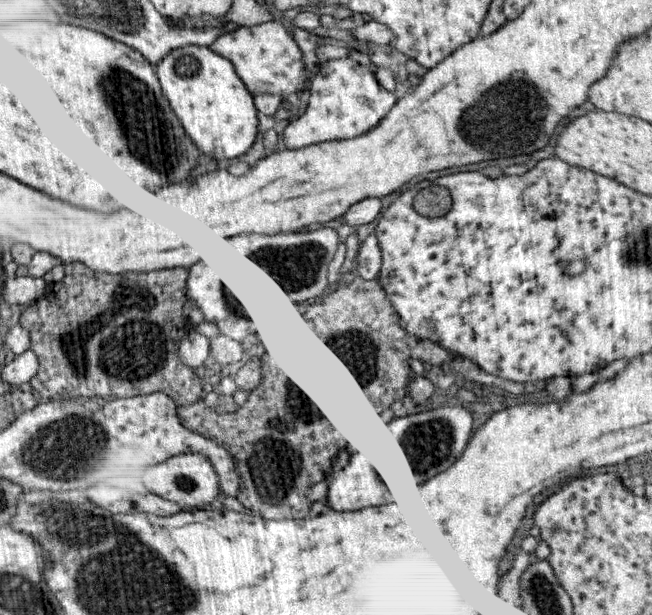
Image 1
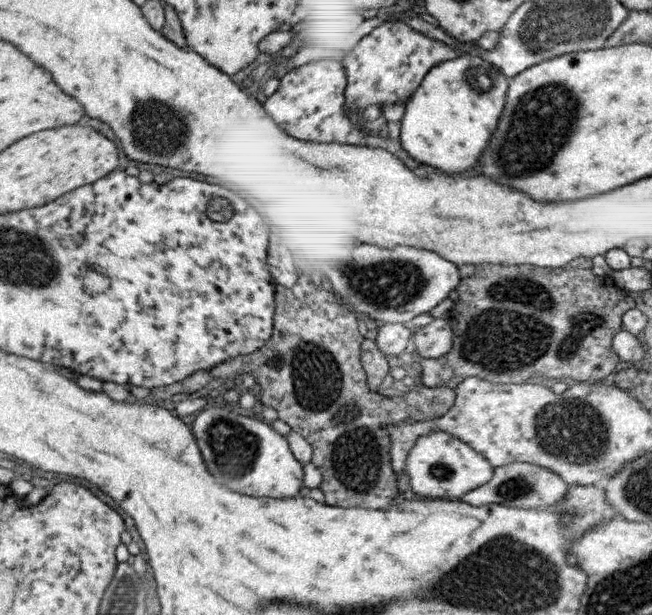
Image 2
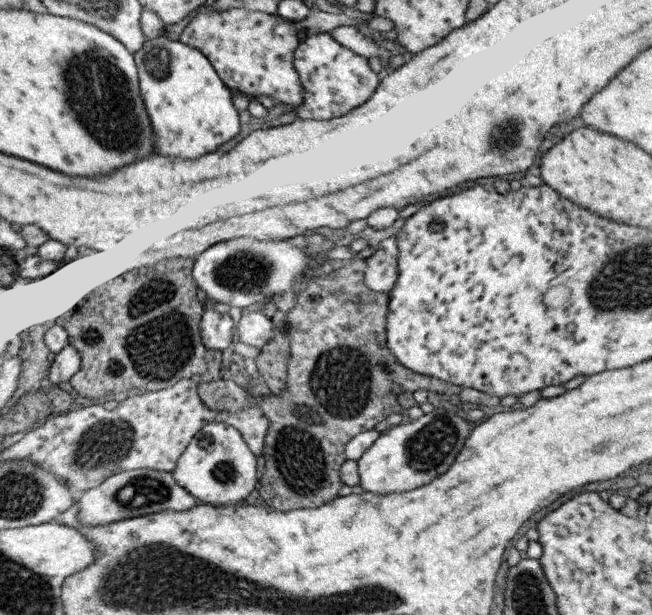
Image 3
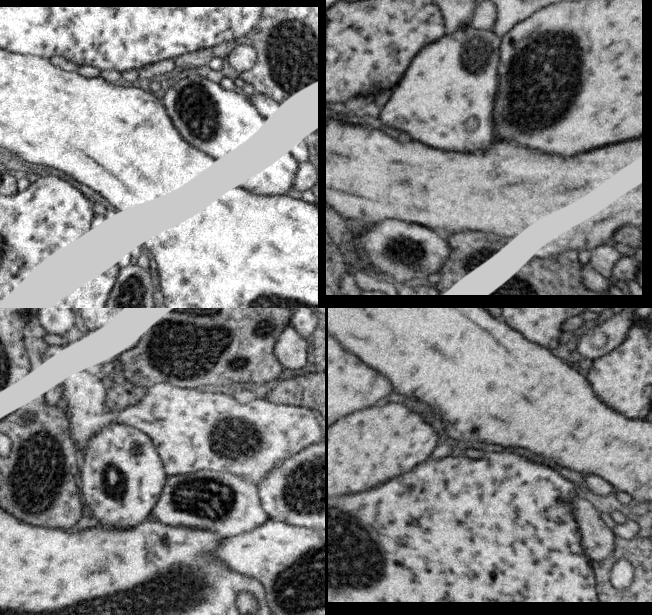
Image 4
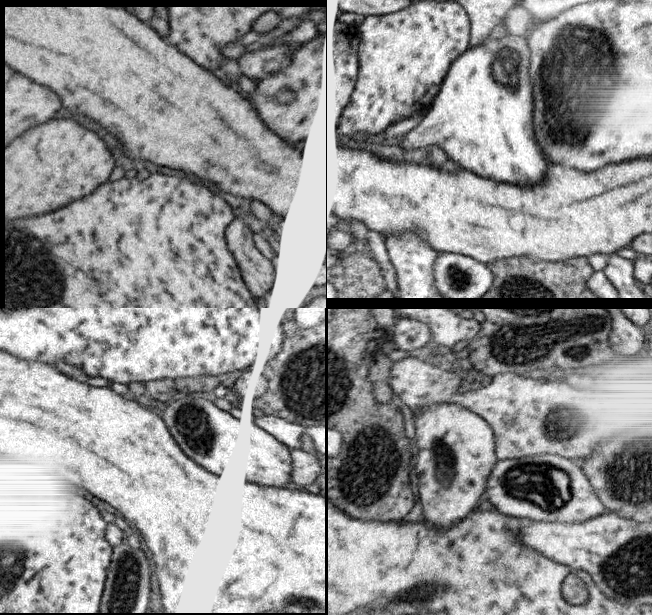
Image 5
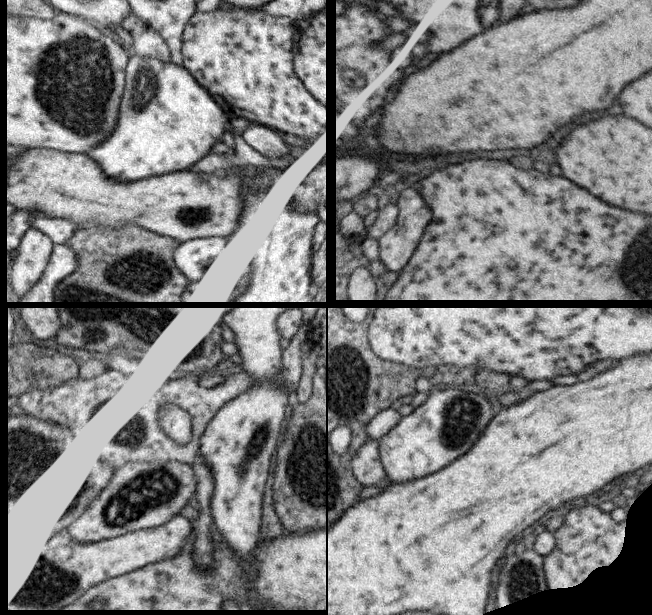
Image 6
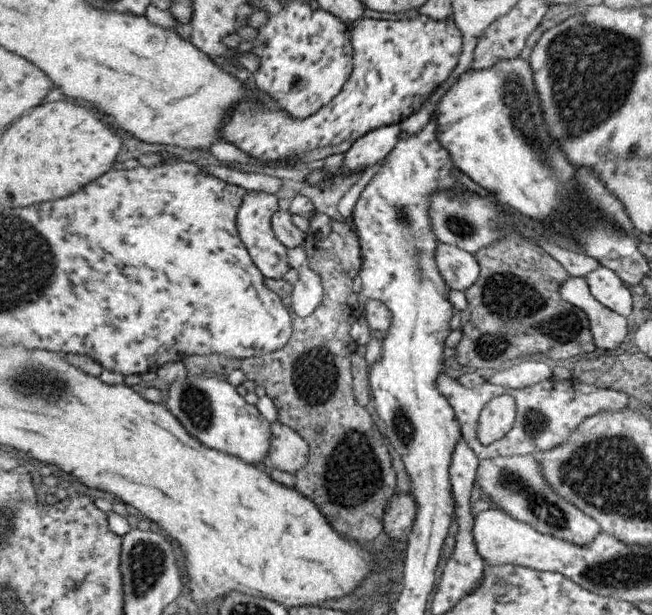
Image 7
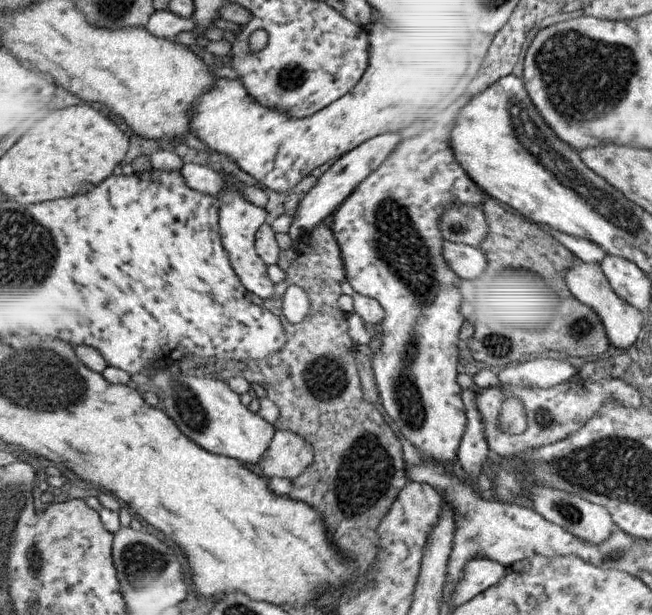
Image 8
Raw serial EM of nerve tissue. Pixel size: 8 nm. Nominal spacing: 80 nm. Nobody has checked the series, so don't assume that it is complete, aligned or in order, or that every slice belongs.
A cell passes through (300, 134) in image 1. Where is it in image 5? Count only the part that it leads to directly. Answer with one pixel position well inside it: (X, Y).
(299, 101)

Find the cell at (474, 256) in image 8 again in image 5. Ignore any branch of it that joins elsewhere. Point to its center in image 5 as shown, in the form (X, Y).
(461, 279)

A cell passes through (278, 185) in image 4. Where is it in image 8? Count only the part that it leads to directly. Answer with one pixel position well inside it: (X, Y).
(211, 413)

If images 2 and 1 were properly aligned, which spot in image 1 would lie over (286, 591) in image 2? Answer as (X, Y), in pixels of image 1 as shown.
(348, 594)

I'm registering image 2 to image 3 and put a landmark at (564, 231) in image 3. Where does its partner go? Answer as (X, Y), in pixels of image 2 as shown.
(91, 212)

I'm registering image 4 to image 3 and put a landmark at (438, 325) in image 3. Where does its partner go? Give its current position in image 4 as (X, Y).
(541, 590)

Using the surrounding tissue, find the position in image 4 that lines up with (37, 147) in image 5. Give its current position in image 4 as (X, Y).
(359, 425)

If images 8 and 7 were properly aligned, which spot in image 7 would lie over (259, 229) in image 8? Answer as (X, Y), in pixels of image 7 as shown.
(276, 213)

